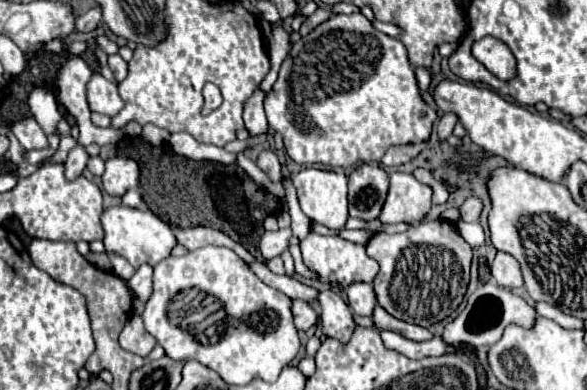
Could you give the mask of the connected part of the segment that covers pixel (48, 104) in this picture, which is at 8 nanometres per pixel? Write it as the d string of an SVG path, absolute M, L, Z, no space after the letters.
M35 88L29 96L28 105L30 112L38 124L42 126L42 130L46 132L48 142L50 142L50 146L46 150L40 150L40 160L44 160L46 156L52 156L58 150L60 138L56 136L56 131L62 116L54 94L50 89Z

